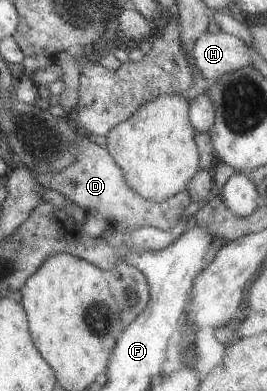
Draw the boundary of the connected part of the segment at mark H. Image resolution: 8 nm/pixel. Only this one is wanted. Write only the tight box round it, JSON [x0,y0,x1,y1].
[188,31,251,83]

